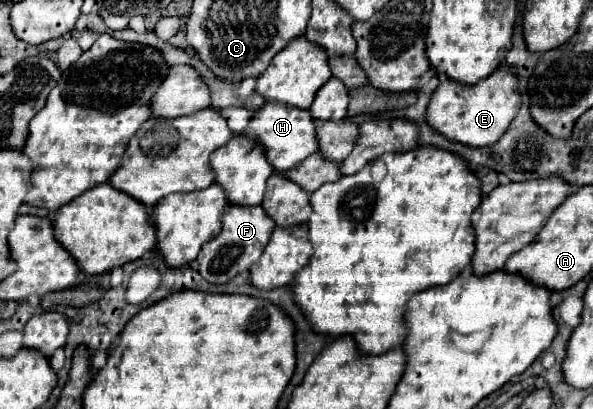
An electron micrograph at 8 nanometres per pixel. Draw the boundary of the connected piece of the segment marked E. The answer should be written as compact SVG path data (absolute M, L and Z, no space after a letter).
M501 66L497 68L497 72L493 72L493 76L487 76L485 80L481 80L481 84L475 84L473 88L465 88L455 80L443 78L429 102L427 122L449 140L457 140L469 146L489 146L503 136L519 108L519 76L511 66Z

